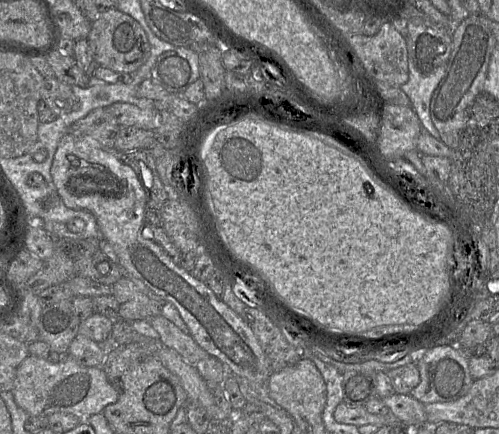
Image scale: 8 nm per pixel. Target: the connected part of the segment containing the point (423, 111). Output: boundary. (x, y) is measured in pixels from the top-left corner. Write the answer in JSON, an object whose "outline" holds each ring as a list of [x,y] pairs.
{"outline":[[[408,58],[409,79],[400,87],[410,99],[411,107],[423,130],[435,139],[440,139],[440,136],[431,120],[430,102],[435,90],[445,76],[446,69],[447,65],[441,65],[430,73],[422,73],[416,67],[414,60]]]}

